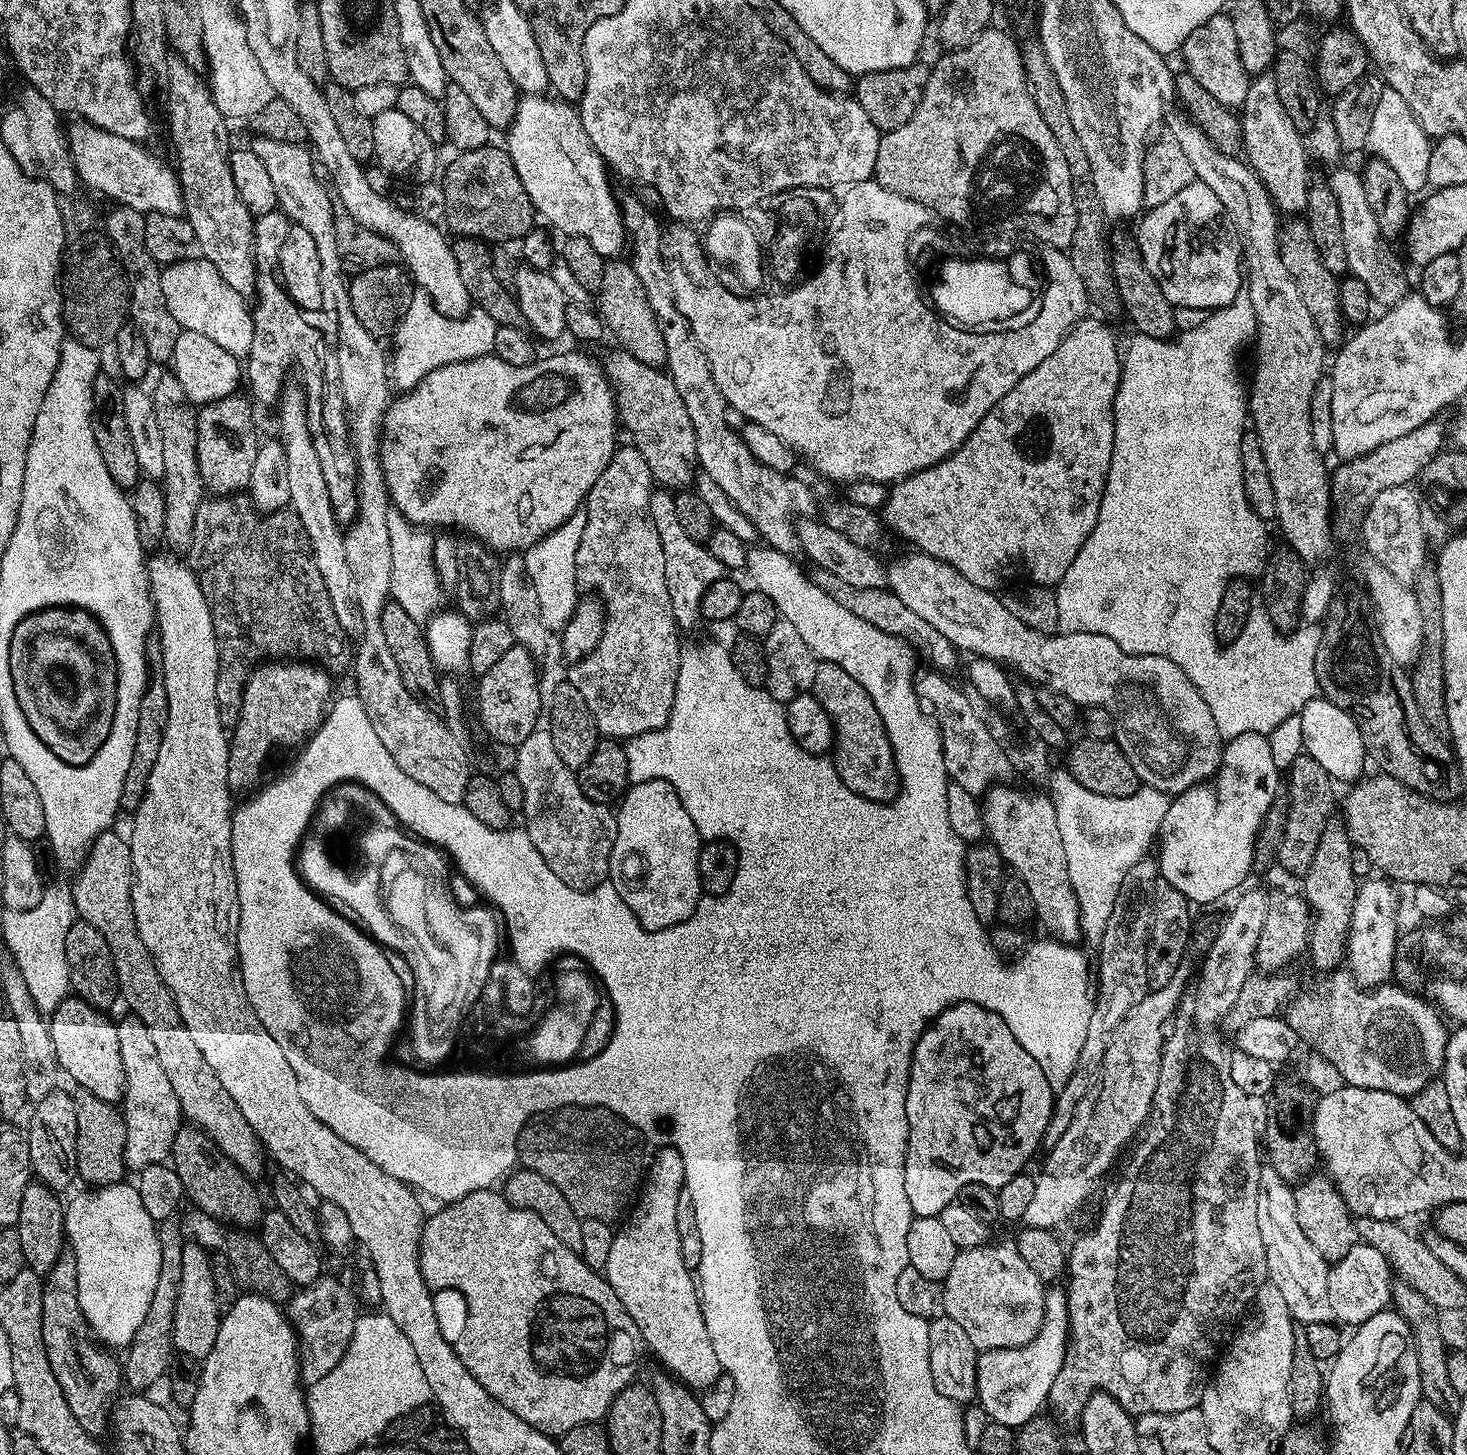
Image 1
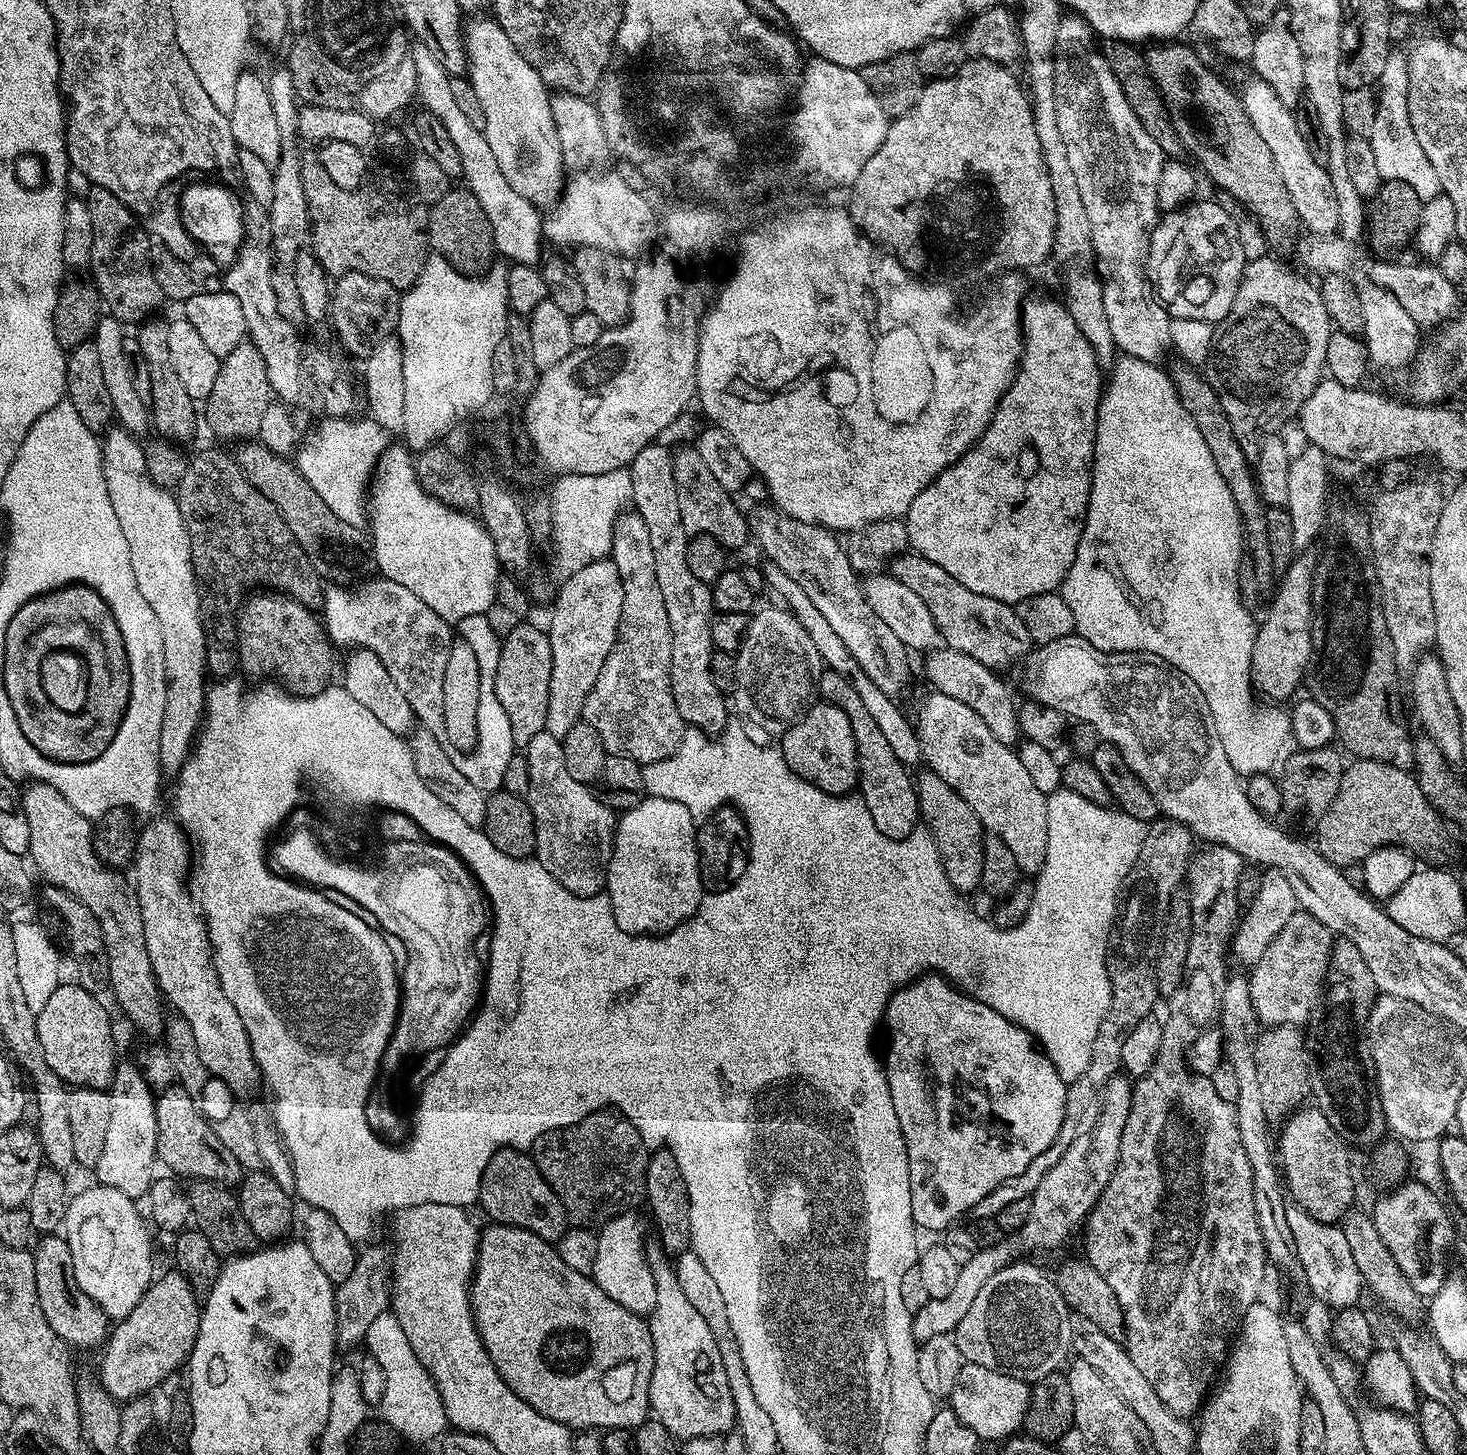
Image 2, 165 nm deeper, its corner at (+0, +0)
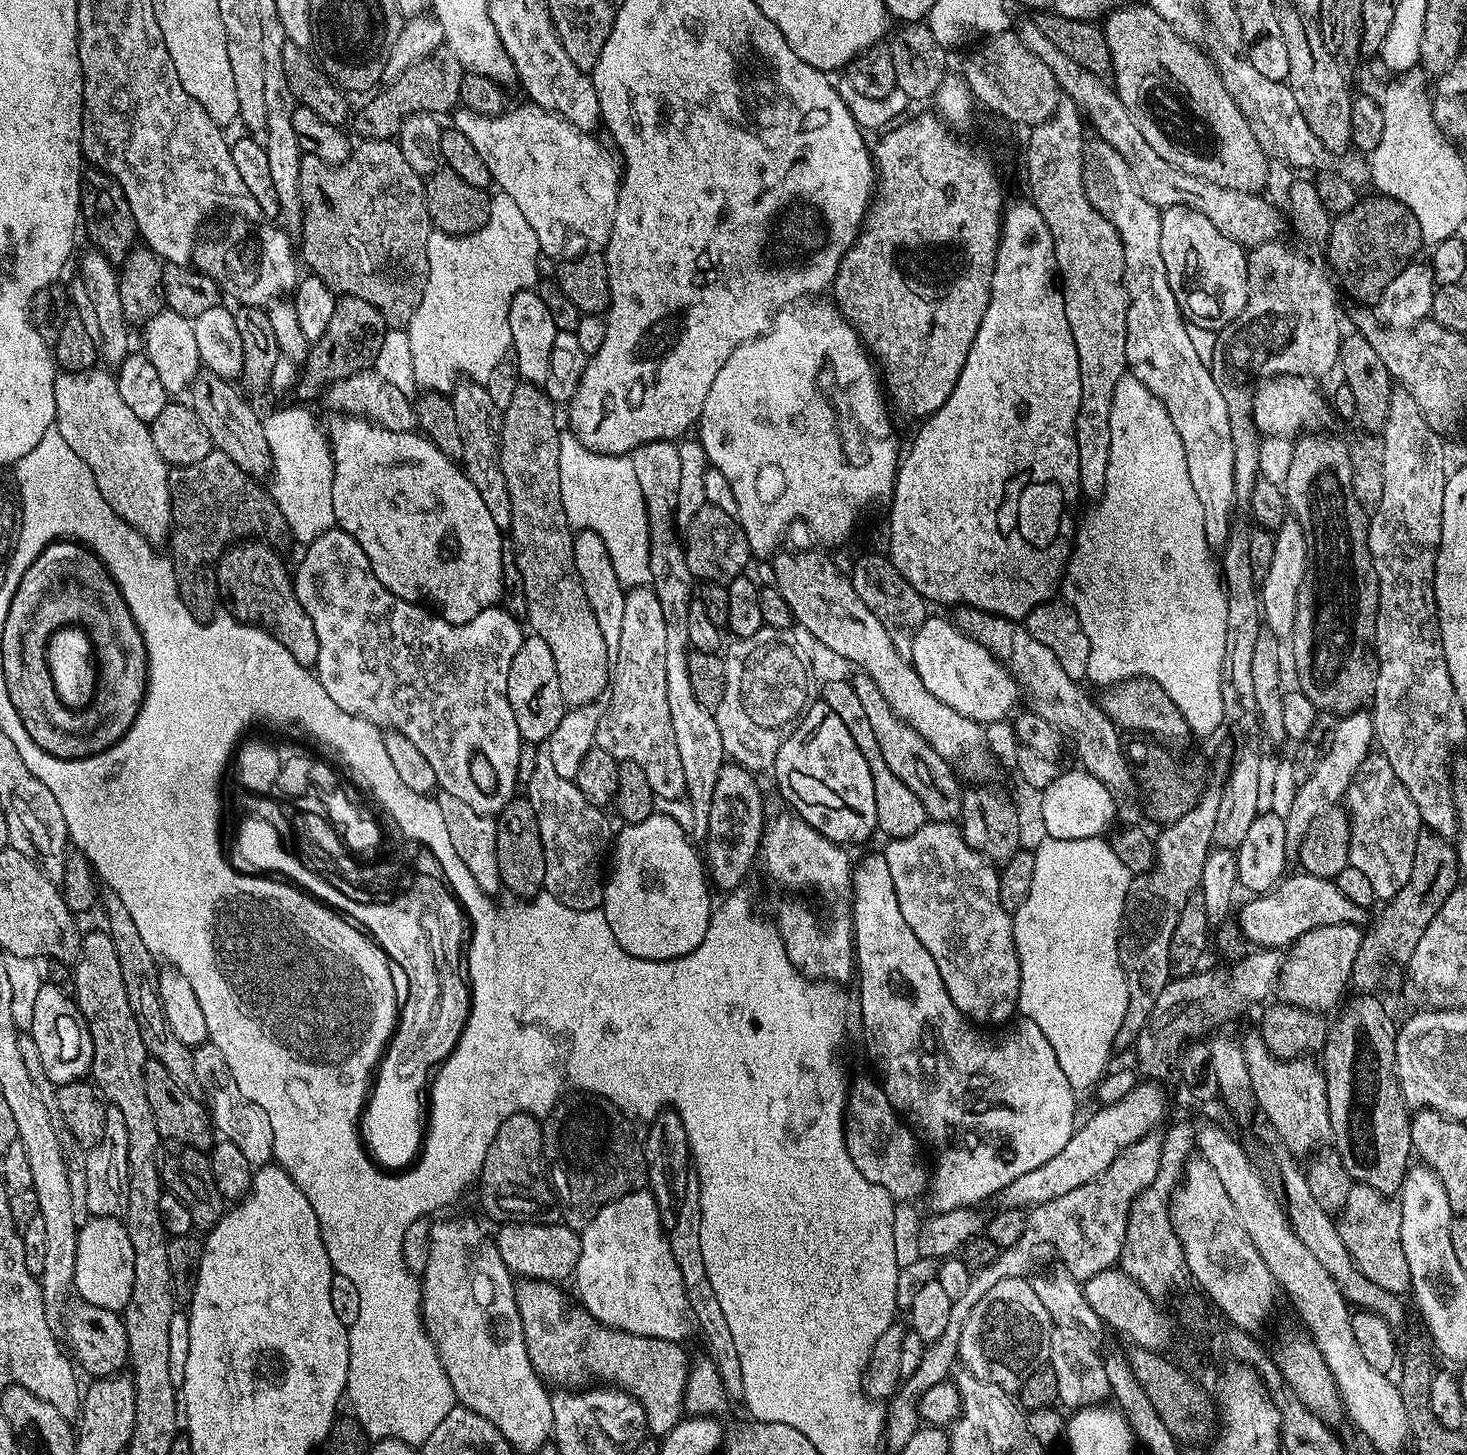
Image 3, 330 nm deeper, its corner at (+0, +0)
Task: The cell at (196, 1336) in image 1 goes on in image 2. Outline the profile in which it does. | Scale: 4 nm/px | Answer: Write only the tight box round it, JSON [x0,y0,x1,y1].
[98,1270,201,1402]

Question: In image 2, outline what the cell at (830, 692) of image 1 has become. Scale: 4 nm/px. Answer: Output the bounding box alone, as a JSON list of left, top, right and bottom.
[818,670,921,840]

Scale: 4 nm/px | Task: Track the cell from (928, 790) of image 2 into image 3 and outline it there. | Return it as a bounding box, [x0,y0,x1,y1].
[850,674,962,821]

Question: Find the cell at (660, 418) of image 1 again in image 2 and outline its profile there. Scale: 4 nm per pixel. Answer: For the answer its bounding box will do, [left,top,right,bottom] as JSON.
[674,447,750,549]

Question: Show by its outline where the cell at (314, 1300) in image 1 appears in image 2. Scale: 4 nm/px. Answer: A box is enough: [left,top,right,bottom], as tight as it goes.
[335,1245,392,1350]

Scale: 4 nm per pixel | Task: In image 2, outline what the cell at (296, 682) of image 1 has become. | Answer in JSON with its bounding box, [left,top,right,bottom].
[236,590,334,696]

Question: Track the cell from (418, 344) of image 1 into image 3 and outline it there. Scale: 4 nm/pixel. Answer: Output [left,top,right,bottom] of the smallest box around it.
[406,191,541,393]

